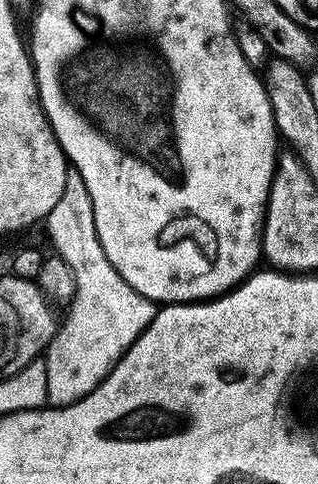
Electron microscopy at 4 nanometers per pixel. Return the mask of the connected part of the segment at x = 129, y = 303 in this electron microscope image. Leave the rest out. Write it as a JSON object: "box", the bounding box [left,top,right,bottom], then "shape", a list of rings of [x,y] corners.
{"box":[43,169,159,407],"shape":[[[75,169],[67,170],[67,181],[63,185],[63,197],[55,204],[55,209],[43,221],[43,228],[49,234],[49,243],[57,250],[57,255],[69,266],[73,274],[73,304],[69,312],[63,315],[63,322],[58,326],[55,337],[43,352],[43,360],[47,371],[48,406],[66,407],[91,393],[111,373],[111,369],[125,356],[129,348],[141,335],[143,329],[156,317],[159,307],[152,299],[143,297],[107,261],[107,253],[103,253],[103,245],[99,245],[99,233],[95,229],[95,209],[91,205],[91,197],[87,193],[87,185],[83,185],[83,177]]]}

